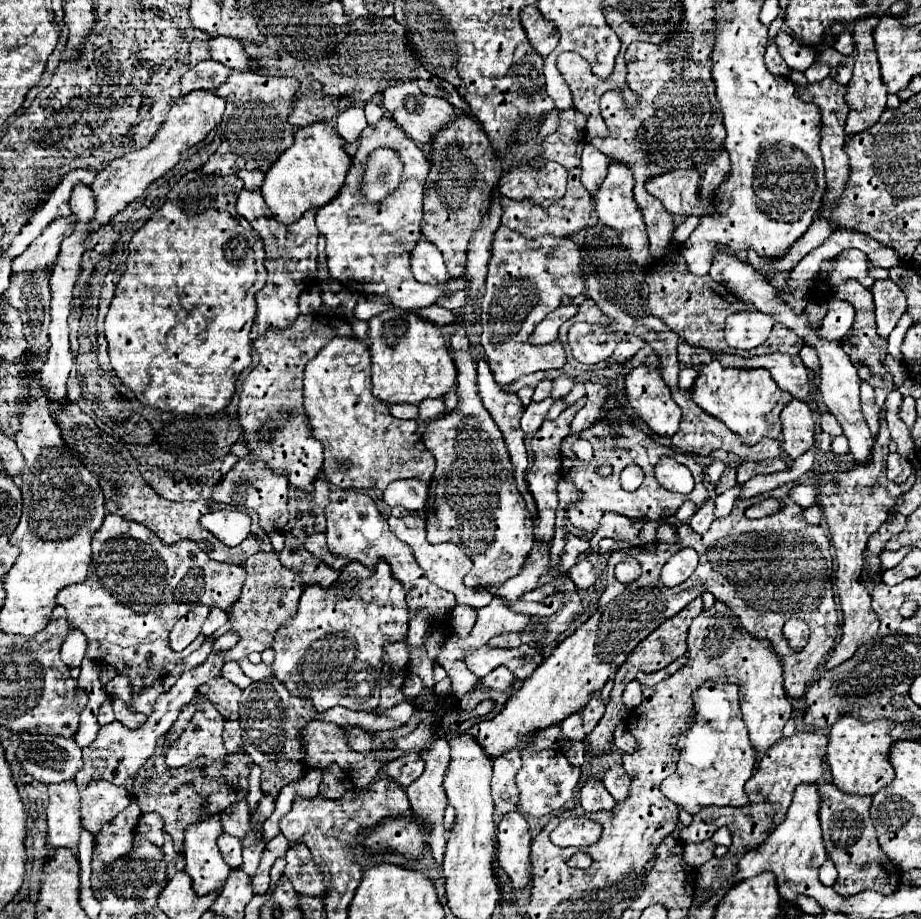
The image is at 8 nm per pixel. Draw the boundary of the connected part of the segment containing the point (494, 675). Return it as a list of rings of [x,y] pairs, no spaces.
[[[500,666],[498,670],[492,670],[486,678],[482,678],[482,684],[492,690],[508,692],[508,690],[514,690],[514,674],[508,668]]]

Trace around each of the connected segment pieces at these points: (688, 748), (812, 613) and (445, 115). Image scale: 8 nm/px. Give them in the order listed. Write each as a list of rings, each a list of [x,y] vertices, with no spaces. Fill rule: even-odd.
[[[704,682],[696,692],[694,692],[694,708],[696,708],[696,722],[694,726],[686,732],[686,738],[680,738],[678,748],[680,748],[680,758],[678,758],[678,768],[672,776],[668,776],[660,790],[662,794],[674,802],[676,806],[684,808],[690,814],[700,812],[700,806],[746,806],[750,800],[744,792],[746,780],[754,772],[754,746],[750,746],[748,740],[748,730],[742,720],[740,712],[740,698],[738,698],[738,684],[716,684],[714,682]]]
[[[780,486],[780,488],[772,490],[772,492],[764,492],[764,494],[752,496],[752,500],[750,500],[750,498],[748,498],[748,500],[738,500],[738,502],[734,504],[732,512],[730,512],[728,516],[724,516],[724,518],[716,518],[716,520],[712,522],[710,530],[704,532],[704,534],[686,534],[686,524],[682,524],[682,526],[684,526],[684,528],[682,528],[684,532],[682,532],[682,536],[680,536],[680,532],[678,532],[678,540],[682,538],[682,542],[680,542],[682,548],[686,546],[686,548],[694,548],[694,550],[698,552],[700,562],[698,562],[698,568],[696,568],[696,572],[694,572],[694,586],[708,590],[708,592],[714,594],[716,600],[726,602],[726,604],[732,608],[732,612],[734,612],[736,616],[740,616],[742,626],[744,626],[752,636],[756,636],[756,638],[768,638],[768,640],[774,644],[774,650],[784,658],[784,688],[786,688],[786,694],[790,696],[790,698],[800,698],[800,696],[806,694],[808,682],[814,682],[814,670],[822,664],[822,660],[826,662],[826,658],[828,658],[830,652],[834,650],[836,636],[838,636],[838,626],[840,626],[840,622],[838,622],[838,612],[836,612],[836,604],[834,604],[834,592],[832,592],[832,556],[830,556],[830,540],[828,540],[828,534],[826,534],[826,530],[824,530],[822,526],[810,526],[810,524],[804,522],[804,518],[802,518],[802,508],[800,508],[798,504],[794,504],[792,500],[790,500],[790,520],[774,520],[774,518],[776,518],[774,514],[768,516],[768,518],[758,518],[758,520],[746,518],[746,514],[744,514],[746,508],[750,508],[752,504],[758,504],[758,502],[770,498],[770,496],[772,496],[772,498],[782,498],[782,504],[784,504],[784,506],[788,504],[788,492],[786,492],[784,486]],[[791,617],[800,618],[810,626],[810,632],[812,632],[812,634],[810,634],[808,644],[806,644],[802,650],[790,650],[788,644],[786,644],[786,638],[784,638],[784,634],[782,634],[782,626],[784,626],[786,620]]]
[[[410,82],[402,84],[402,86],[386,88],[382,92],[382,106],[390,112],[390,116],[394,118],[394,122],[406,132],[406,136],[412,138],[412,140],[416,140],[416,142],[420,142],[420,144],[430,142],[430,138],[442,126],[446,126],[446,122],[450,122],[450,120],[456,118],[456,110],[454,110],[454,106],[450,106],[450,102],[446,102],[446,98],[422,94],[418,90],[418,86],[410,84]]]

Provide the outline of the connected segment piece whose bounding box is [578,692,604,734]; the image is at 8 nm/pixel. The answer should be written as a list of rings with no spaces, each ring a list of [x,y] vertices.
[[[600,692],[590,694],[588,704],[586,704],[578,714],[582,716],[584,732],[586,732],[586,734],[588,734],[588,732],[592,732],[592,730],[594,730],[594,726],[598,724],[598,720],[600,720],[600,718],[602,718],[602,714],[604,714],[604,702],[602,702]]]

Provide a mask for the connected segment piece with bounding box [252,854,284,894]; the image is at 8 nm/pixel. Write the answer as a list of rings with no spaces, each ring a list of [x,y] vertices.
[[[262,854],[262,862],[256,870],[256,874],[252,876],[252,886],[254,886],[254,894],[262,894],[268,890],[270,884],[270,868],[274,864],[276,858],[280,858],[284,854]]]

